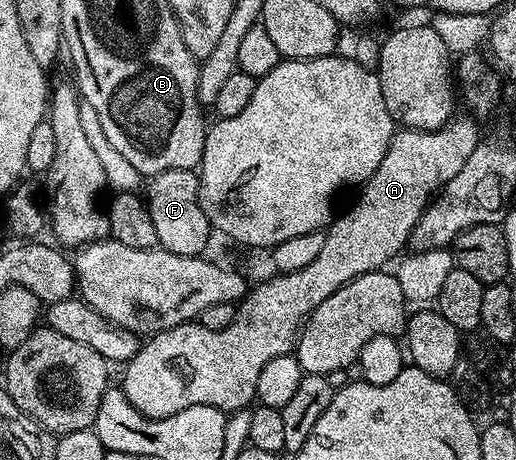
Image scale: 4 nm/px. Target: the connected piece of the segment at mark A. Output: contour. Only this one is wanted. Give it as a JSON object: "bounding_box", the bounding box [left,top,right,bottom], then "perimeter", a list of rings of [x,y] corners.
{"bounding_box":[120,118,480,418],"perimeter":[[[453,118],[444,127],[431,132],[405,127],[395,131],[380,166],[376,166],[369,180],[361,185],[358,201],[325,229],[326,241],[316,262],[304,266],[304,270],[278,272],[267,284],[258,284],[255,288],[253,285],[237,305],[232,326],[224,326],[224,330],[208,330],[200,323],[187,322],[153,333],[147,339],[150,341],[147,344],[145,341],[133,358],[125,361],[120,387],[128,402],[148,418],[168,418],[172,414],[180,414],[180,410],[188,410],[188,406],[201,404],[216,406],[227,414],[245,409],[250,404],[249,400],[256,397],[260,370],[264,370],[264,365],[272,362],[272,358],[289,356],[295,351],[300,329],[314,308],[320,306],[324,298],[332,298],[340,286],[352,282],[360,274],[385,269],[386,263],[403,251],[402,246],[407,245],[416,222],[420,222],[431,200],[459,172],[464,162],[468,162],[468,154],[472,154],[480,143],[478,128],[474,125],[477,123],[473,119],[465,119]]]}

